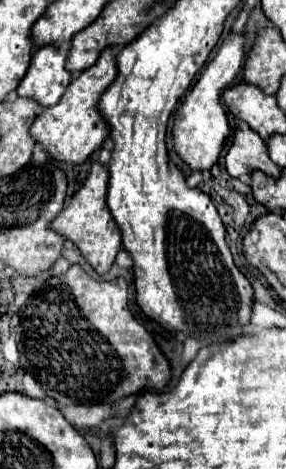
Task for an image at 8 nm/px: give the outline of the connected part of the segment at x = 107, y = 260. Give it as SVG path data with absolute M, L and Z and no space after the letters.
M93 163L87 179L81 185L81 189L75 193L75 197L71 199L71 203L51 223L51 229L55 229L55 233L63 235L65 239L69 239L81 251L81 255L85 257L85 261L99 275L105 275L111 269L111 265L115 261L115 255L121 249L121 231L113 223L113 217L111 217L109 207L105 203L107 181L109 181L107 167L103 167L99 163Z

